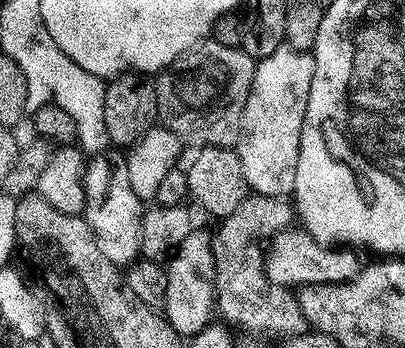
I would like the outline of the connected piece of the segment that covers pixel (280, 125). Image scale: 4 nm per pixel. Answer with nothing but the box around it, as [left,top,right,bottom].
[235,43,315,198]

